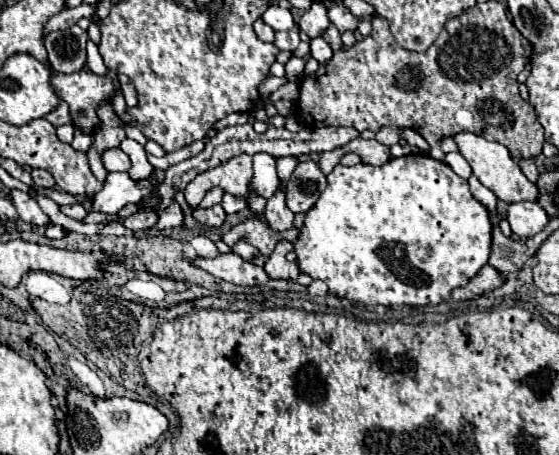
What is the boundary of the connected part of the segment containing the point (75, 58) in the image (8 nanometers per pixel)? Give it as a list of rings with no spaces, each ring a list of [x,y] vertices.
[[[73,25],[65,31],[55,31],[45,37],[45,49],[49,53],[51,69],[57,73],[75,73],[85,65],[85,41],[87,31]]]

